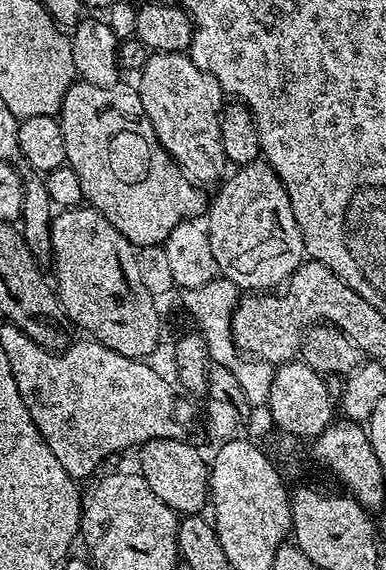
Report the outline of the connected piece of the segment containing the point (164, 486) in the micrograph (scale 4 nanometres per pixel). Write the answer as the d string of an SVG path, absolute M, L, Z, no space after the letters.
M154 439L142 444L138 448L139 466L138 470L143 475L145 481L149 483L149 488L169 507L178 512L180 516L197 515L206 508L209 503L209 467L199 456L199 451L195 447L190 447L190 442L182 439Z

